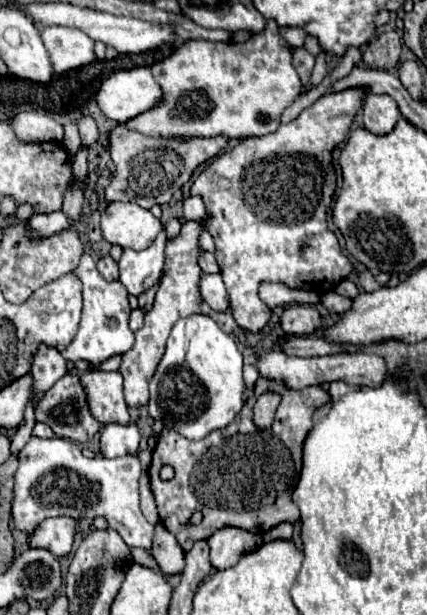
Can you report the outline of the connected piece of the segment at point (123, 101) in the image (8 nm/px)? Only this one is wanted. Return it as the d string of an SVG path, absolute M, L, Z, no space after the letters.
M148 67L116 71L102 81L96 91L100 111L114 121L128 121L138 113L152 109L162 99L162 91Z

